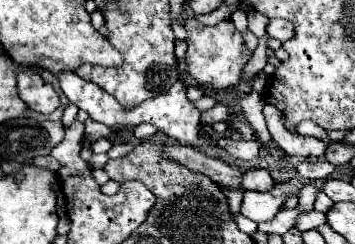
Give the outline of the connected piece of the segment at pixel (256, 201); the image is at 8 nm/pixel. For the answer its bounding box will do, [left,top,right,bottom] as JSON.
[241,178,303,222]

